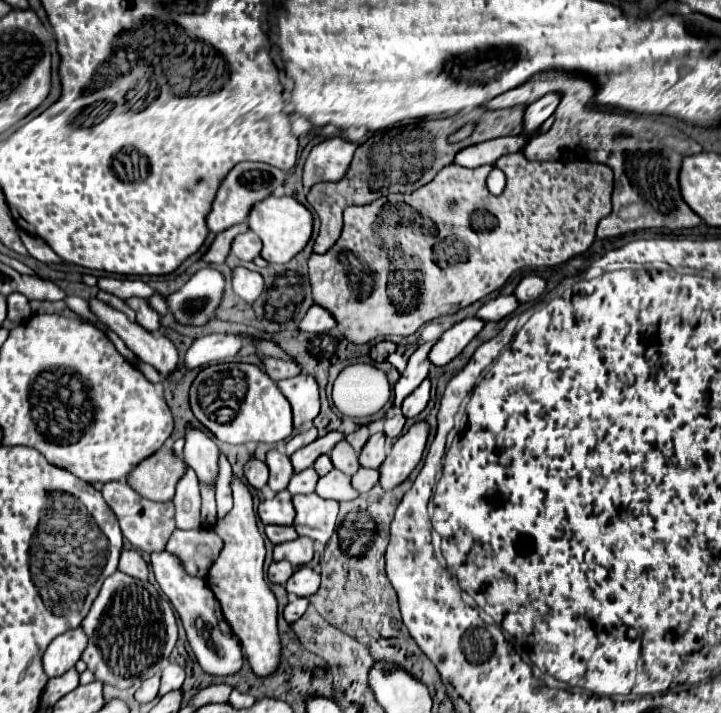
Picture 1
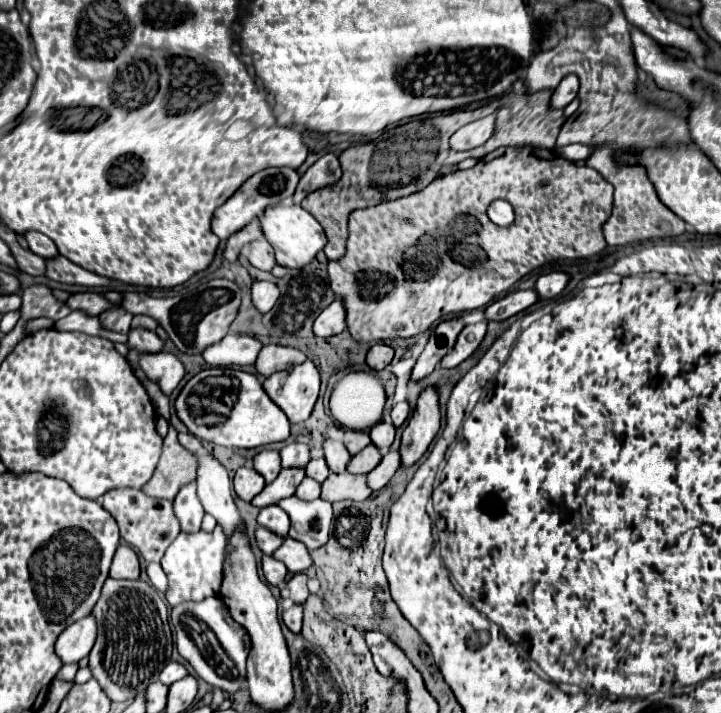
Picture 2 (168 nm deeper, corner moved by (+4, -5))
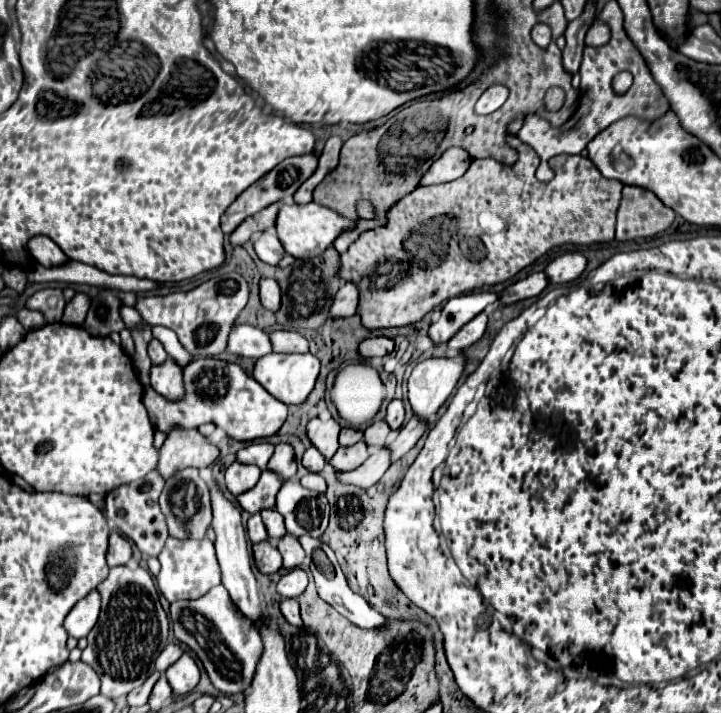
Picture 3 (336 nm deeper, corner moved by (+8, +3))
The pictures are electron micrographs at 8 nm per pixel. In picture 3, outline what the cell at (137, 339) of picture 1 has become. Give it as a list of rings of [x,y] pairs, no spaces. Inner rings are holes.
[[[172,359],[162,365],[154,365],[152,373],[152,389],[158,395],[164,395],[172,401],[184,399],[184,381],[182,381],[182,367],[178,367]]]

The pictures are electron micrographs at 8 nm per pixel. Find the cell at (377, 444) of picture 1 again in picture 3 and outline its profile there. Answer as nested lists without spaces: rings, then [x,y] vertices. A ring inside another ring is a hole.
[[[360,441],[360,443],[350,445],[350,447],[340,447],[328,463],[334,467],[334,471],[344,473],[348,469],[352,471],[352,469],[360,467],[366,459],[368,459],[368,447],[364,441]]]

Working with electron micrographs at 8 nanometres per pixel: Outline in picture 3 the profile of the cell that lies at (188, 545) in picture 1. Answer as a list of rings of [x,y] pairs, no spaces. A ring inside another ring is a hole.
[[[168,539],[164,551],[158,557],[162,569],[156,577],[158,589],[160,593],[170,601],[178,601],[178,599],[198,599],[202,595],[206,595],[212,587],[220,585],[220,567],[218,567],[218,559],[216,559],[216,551],[214,545],[210,543],[210,539]]]

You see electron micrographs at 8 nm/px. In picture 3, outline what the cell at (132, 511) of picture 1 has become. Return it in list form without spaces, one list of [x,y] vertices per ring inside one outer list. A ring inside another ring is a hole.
[[[152,469],[144,479],[138,479],[136,483],[120,485],[118,489],[110,491],[105,497],[105,517],[111,530],[116,530],[132,541],[144,557],[158,557],[164,549],[164,543],[168,539],[168,529],[164,515],[158,505],[158,497],[162,493],[164,479],[156,469]]]

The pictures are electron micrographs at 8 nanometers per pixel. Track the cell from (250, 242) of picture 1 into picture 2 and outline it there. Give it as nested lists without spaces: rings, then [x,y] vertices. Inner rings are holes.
[[[258,239],[258,241],[252,241],[248,245],[248,261],[262,269],[262,271],[270,271],[276,261],[274,261],[274,251],[272,251],[272,245],[266,241],[266,239]]]

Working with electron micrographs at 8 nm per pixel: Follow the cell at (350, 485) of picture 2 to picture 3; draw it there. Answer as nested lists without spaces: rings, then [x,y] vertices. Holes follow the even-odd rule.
[[[382,447],[376,453],[372,453],[364,461],[364,465],[360,465],[360,467],[356,467],[352,471],[346,471],[346,473],[336,473],[336,475],[344,483],[352,483],[356,487],[372,487],[374,483],[380,481],[380,477],[386,473],[390,463],[392,463],[390,461],[390,449]]]

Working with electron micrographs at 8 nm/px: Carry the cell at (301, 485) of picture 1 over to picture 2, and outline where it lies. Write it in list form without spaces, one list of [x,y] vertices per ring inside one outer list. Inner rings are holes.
[[[306,477],[300,485],[298,485],[298,489],[296,489],[296,493],[294,493],[298,499],[304,499],[304,501],[312,501],[312,499],[316,499],[316,497],[320,497],[320,483],[318,481],[314,481],[314,479],[310,479],[310,477]]]

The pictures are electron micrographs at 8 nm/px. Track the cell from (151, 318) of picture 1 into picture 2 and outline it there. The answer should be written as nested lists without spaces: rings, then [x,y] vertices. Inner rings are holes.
[[[142,327],[130,329],[130,333],[128,333],[128,347],[130,347],[128,361],[136,363],[138,361],[138,353],[162,351],[162,345],[164,345],[162,339],[154,331],[148,331],[148,329],[142,329]]]

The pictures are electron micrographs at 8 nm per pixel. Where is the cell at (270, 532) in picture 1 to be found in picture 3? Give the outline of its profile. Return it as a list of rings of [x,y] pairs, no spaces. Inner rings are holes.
[[[256,513],[248,519],[248,537],[252,543],[260,543],[264,539],[268,539],[268,533],[266,533],[266,527],[262,523],[262,517]]]

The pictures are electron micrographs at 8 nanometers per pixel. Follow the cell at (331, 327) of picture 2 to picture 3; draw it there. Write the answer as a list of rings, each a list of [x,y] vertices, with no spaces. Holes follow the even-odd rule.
[[[344,283],[330,307],[330,317],[350,317],[358,307],[358,291],[354,283]]]

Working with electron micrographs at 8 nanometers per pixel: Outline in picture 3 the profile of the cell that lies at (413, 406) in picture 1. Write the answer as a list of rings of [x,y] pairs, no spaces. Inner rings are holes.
[[[400,399],[390,401],[388,405],[388,413],[386,413],[386,423],[390,425],[390,429],[400,429],[404,423],[404,403]]]

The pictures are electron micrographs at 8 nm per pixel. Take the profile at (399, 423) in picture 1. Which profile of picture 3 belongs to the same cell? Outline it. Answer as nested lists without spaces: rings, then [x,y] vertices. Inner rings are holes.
[[[374,421],[372,425],[366,427],[364,441],[368,447],[382,447],[386,443],[388,433],[390,433],[390,427],[386,425],[386,421]]]

